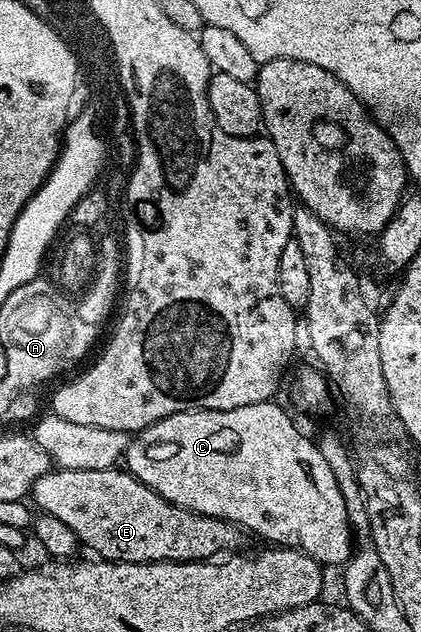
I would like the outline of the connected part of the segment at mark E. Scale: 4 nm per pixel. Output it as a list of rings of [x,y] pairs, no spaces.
[[[52,469],[37,477],[31,486],[29,499],[39,511],[49,513],[49,517],[57,517],[57,521],[69,525],[76,540],[82,546],[84,543],[89,550],[96,551],[100,560],[112,563],[202,563],[214,560],[220,553],[238,552],[245,538],[243,528],[236,523],[205,517],[173,505],[137,481],[126,469]]]

